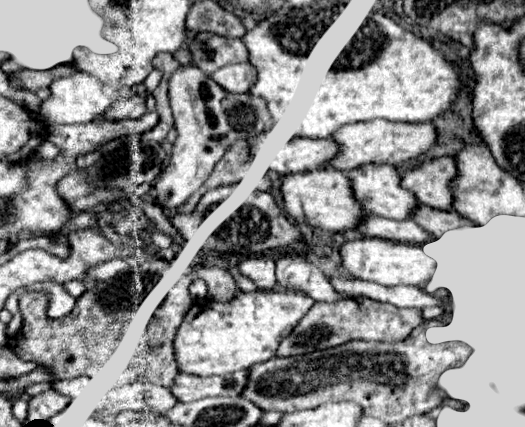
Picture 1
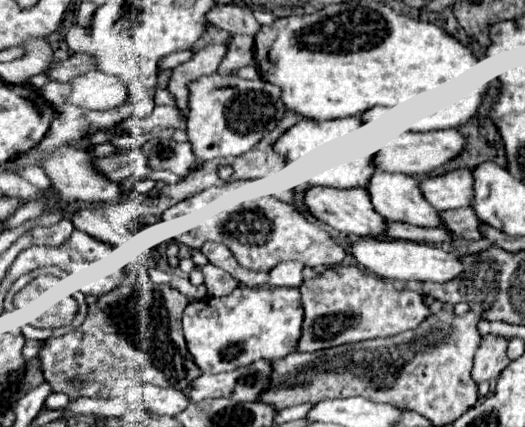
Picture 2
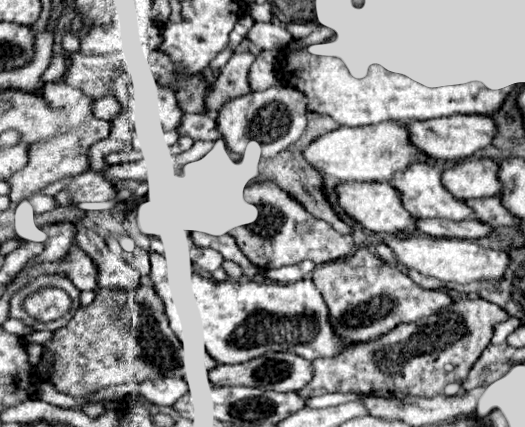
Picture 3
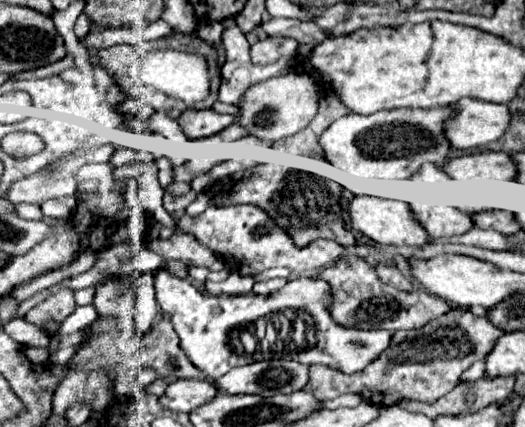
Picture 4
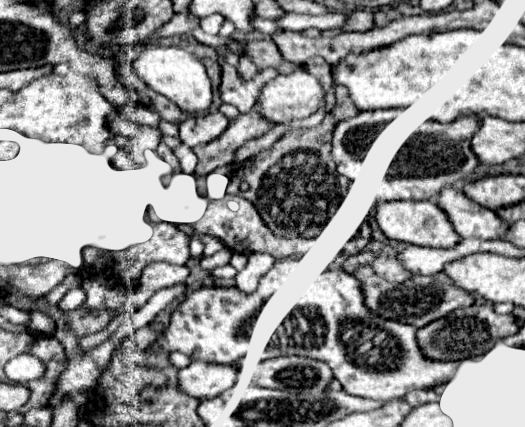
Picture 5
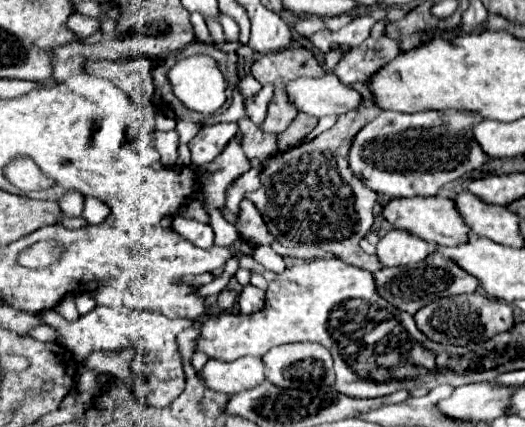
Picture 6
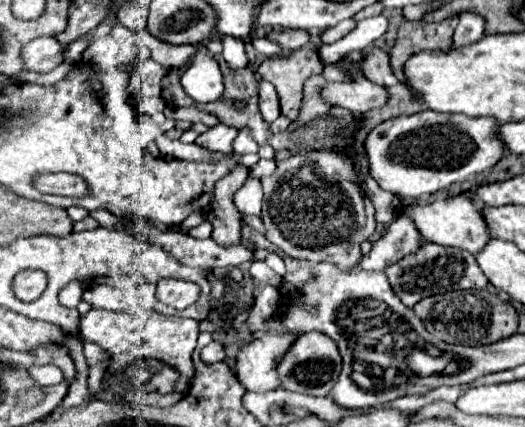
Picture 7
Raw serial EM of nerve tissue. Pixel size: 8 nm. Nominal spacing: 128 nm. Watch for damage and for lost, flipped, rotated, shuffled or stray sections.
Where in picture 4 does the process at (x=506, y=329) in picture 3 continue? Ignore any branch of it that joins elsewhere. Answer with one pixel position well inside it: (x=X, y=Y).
(x=476, y=372)

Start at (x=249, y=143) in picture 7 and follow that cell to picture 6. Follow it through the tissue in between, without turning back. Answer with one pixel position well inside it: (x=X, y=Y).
(x=249, y=87)

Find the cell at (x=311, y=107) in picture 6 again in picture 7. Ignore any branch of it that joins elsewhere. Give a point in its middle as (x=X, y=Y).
(x=361, y=96)

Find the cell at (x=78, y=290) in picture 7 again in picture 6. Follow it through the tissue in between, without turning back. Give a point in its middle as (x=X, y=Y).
(x=67, y=308)

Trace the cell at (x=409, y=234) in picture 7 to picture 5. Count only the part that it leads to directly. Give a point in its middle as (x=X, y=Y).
(x=421, y=261)

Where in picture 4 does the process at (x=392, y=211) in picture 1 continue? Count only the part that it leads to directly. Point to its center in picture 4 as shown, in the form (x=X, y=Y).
(x=434, y=212)

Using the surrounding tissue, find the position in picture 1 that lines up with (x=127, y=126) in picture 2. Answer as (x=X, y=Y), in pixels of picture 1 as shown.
(x=127, y=133)

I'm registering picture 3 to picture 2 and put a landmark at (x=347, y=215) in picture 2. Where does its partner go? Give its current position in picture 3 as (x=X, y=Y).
(x=354, y=207)

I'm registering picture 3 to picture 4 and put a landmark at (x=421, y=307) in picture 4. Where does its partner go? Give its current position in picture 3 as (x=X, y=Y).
(x=432, y=296)

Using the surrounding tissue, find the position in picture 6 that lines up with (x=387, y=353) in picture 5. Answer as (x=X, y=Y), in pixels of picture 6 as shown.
(x=379, y=347)

